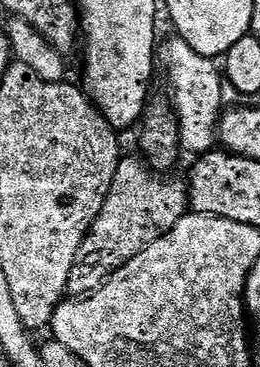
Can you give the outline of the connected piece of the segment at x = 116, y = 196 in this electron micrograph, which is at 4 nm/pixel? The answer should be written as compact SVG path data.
M124 156L118 161L116 180L112 180L108 200L104 200L104 208L100 208L100 216L96 216L92 228L80 244L80 252L76 252L76 264L72 264L72 276L68 276L66 289L71 299L84 298L97 292L116 271L124 268L124 264L128 264L128 260L140 256L144 248L168 236L168 232L172 232L172 228L176 228L176 224L180 224L182 217L188 213L190 192L187 183L183 179L181 182L178 178L170 178L174 176L158 176L158 179L154 179L153 176L155 177L151 167L141 157Z

